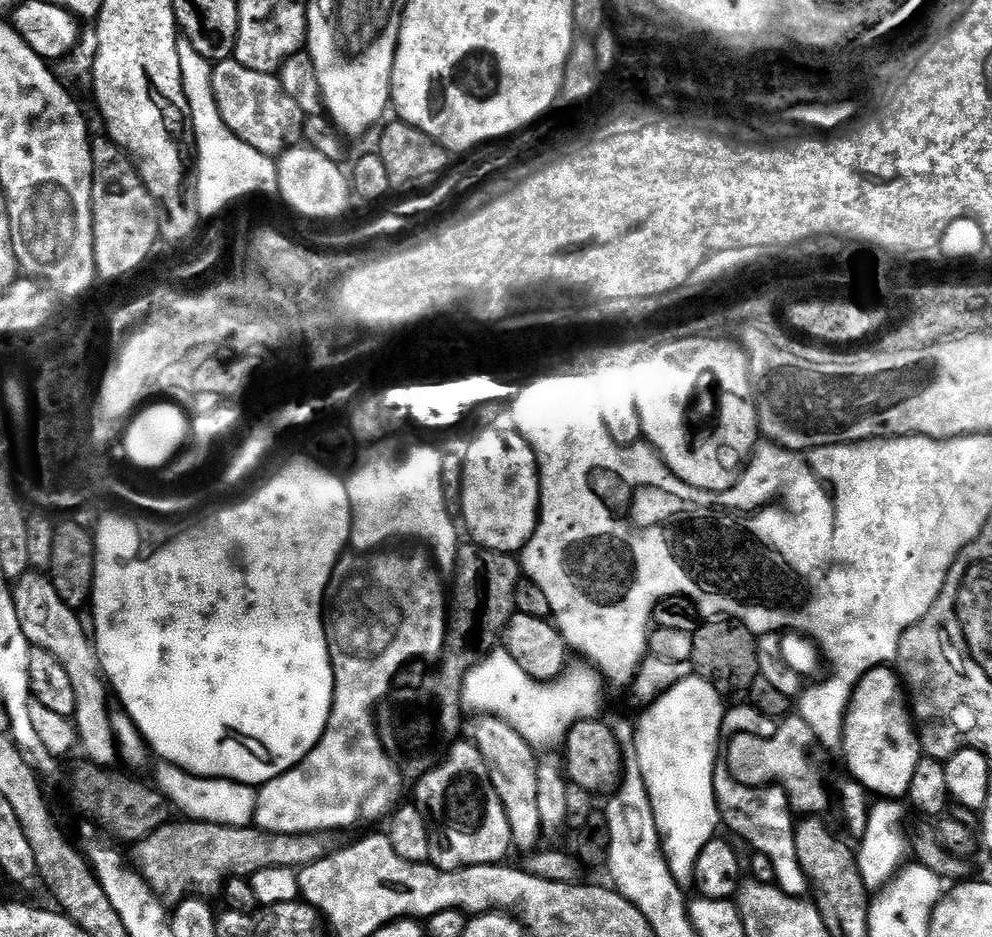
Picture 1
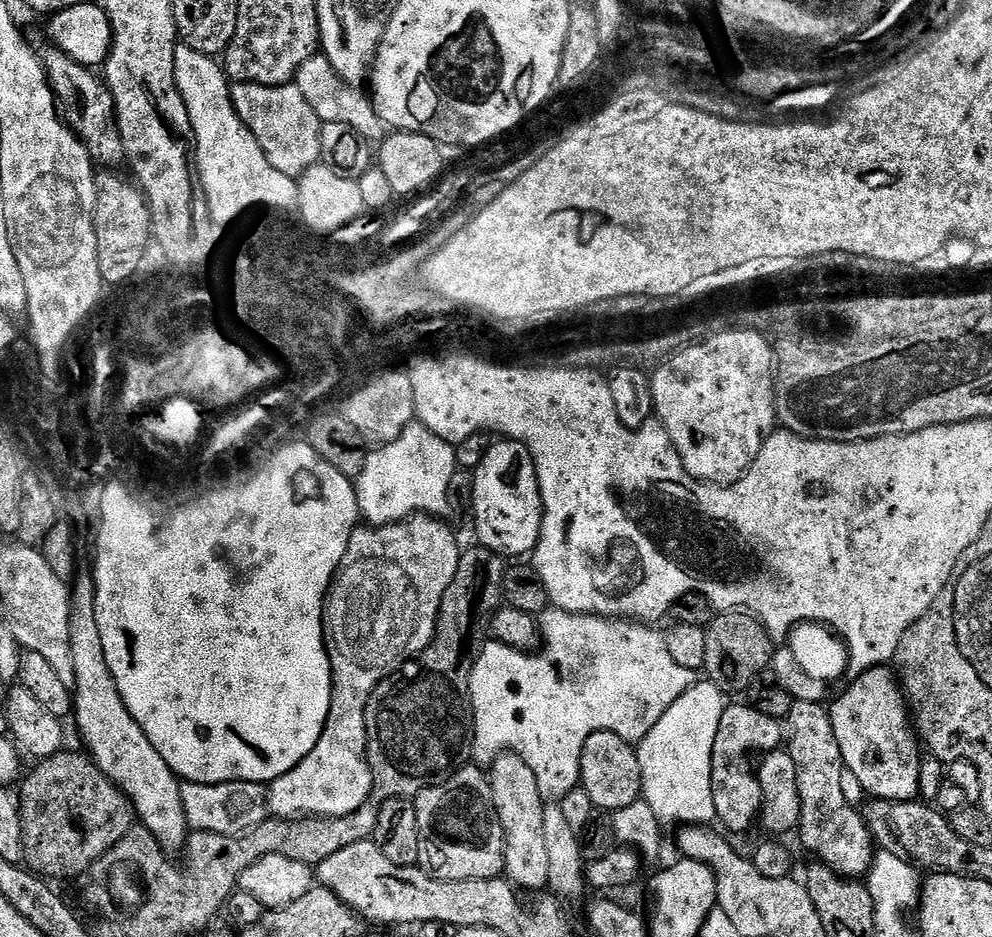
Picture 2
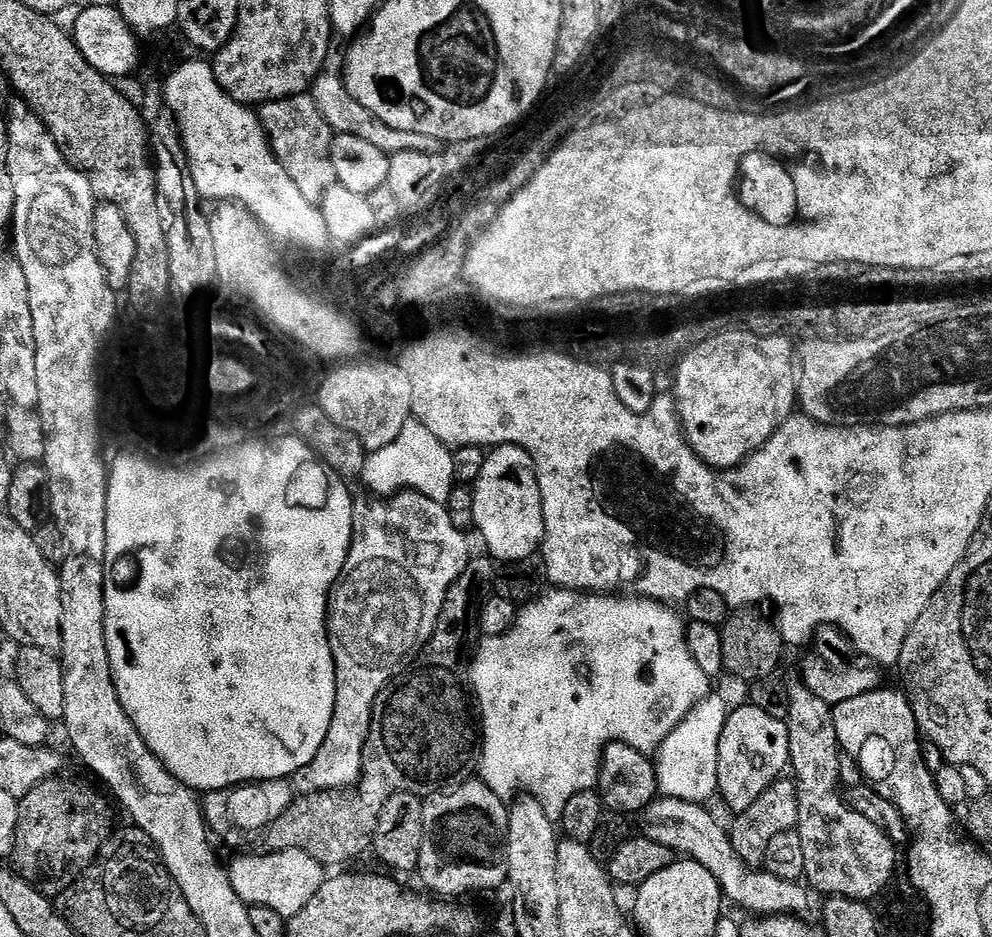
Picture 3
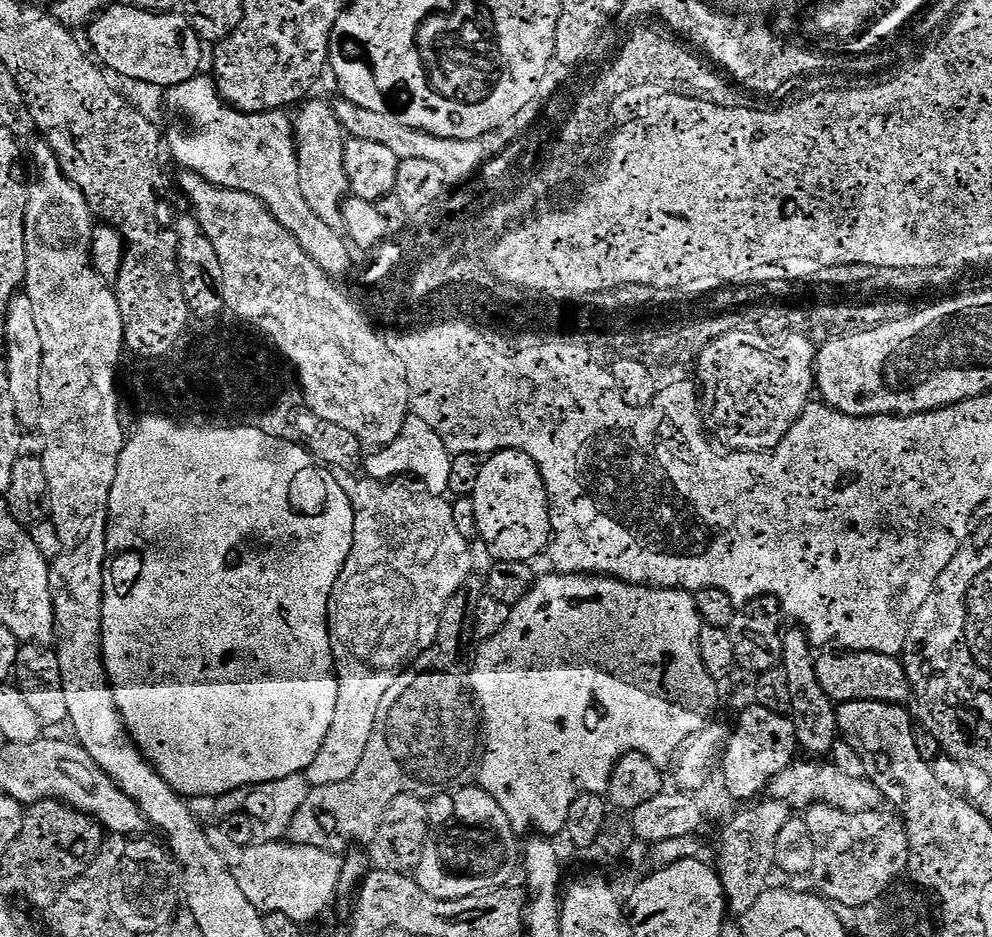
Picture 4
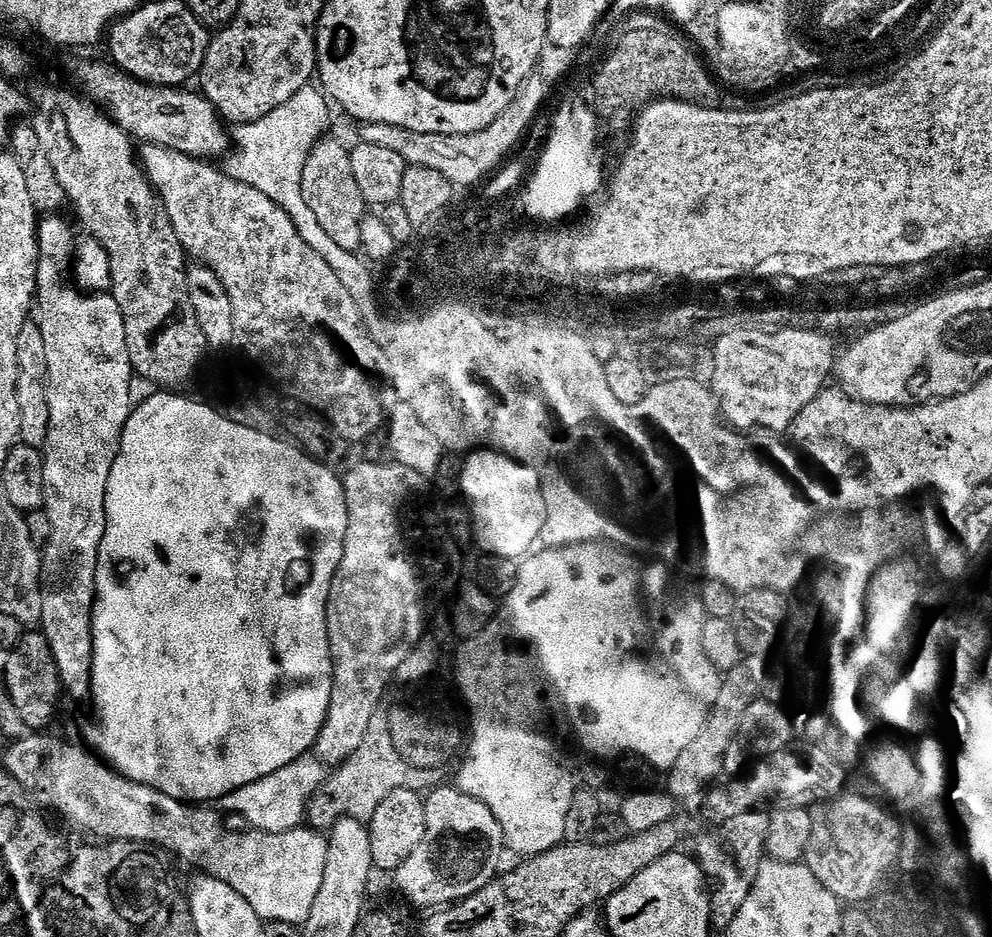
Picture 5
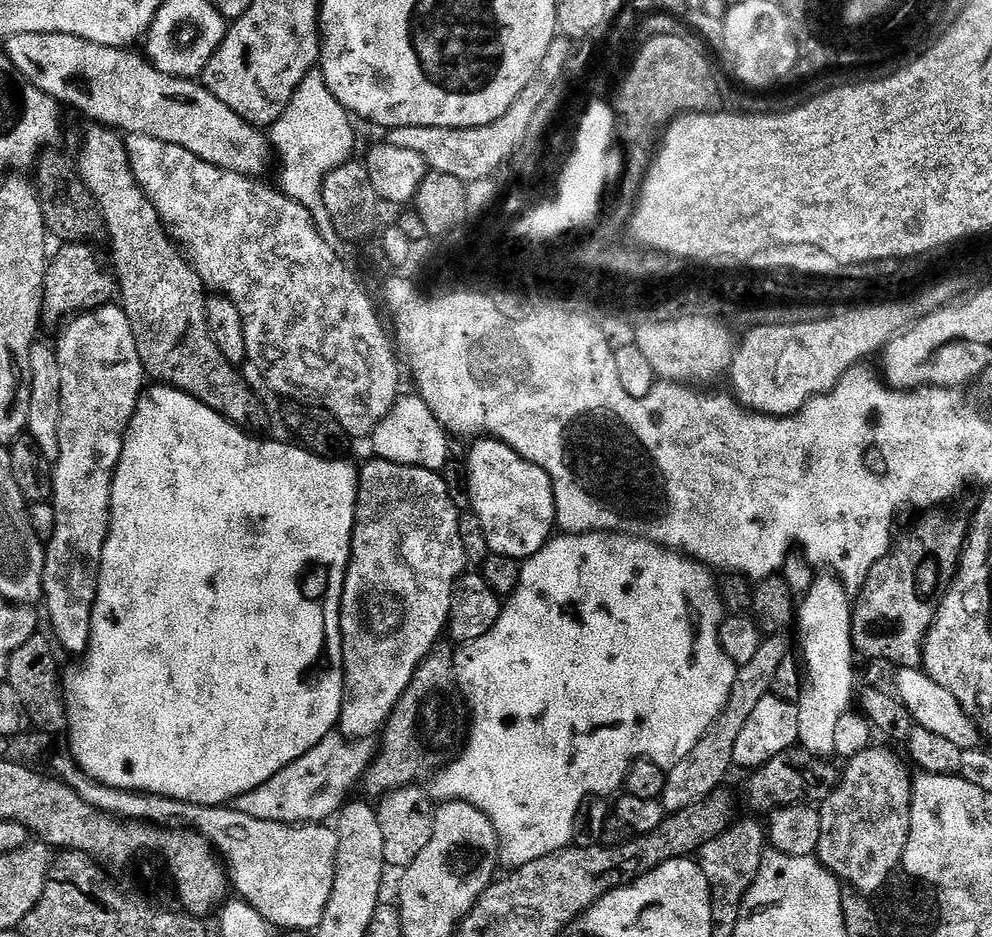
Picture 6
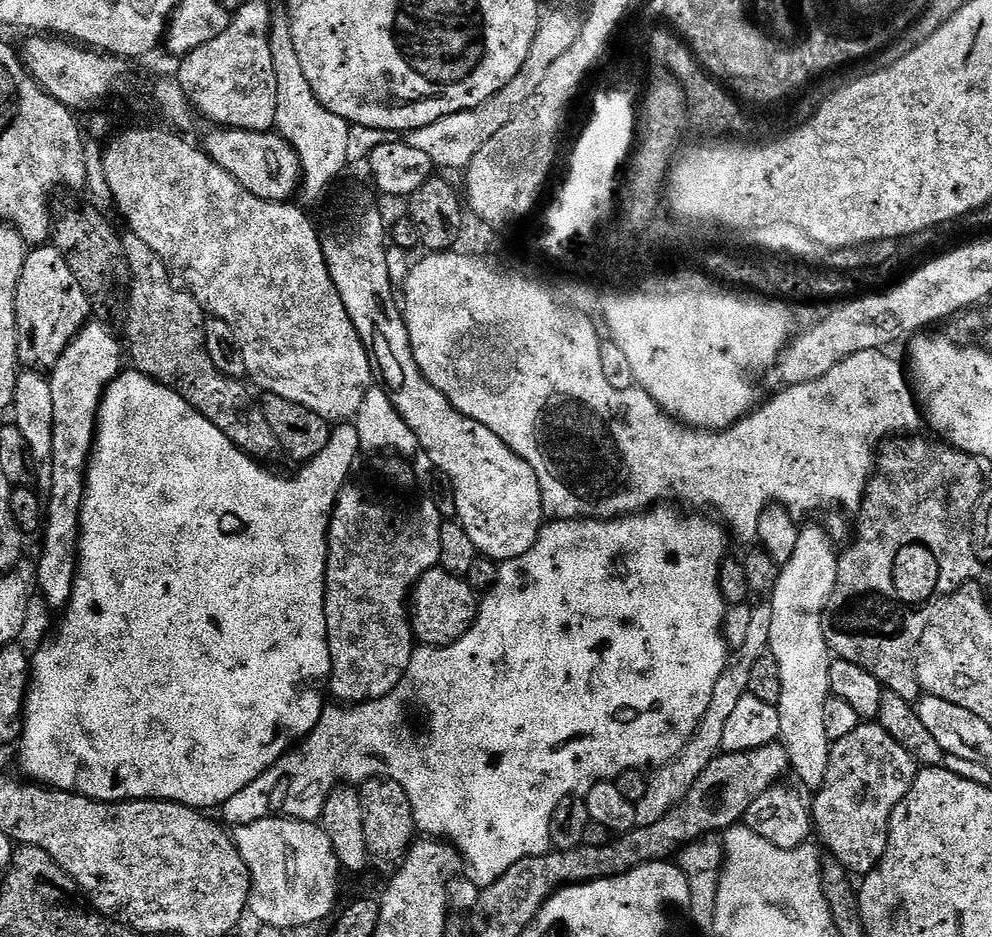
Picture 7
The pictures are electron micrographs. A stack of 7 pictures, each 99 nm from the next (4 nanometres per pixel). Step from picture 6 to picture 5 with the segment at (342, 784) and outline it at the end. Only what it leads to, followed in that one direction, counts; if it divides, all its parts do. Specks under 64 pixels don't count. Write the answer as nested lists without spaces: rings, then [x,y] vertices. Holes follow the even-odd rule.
[[[309,754],[301,756],[282,770],[259,779],[258,782],[250,782],[223,799],[225,805],[236,816],[242,816],[249,820],[253,829],[262,832],[289,832],[301,827],[305,823],[309,811],[309,805],[326,786],[330,779],[329,767],[320,758]]]

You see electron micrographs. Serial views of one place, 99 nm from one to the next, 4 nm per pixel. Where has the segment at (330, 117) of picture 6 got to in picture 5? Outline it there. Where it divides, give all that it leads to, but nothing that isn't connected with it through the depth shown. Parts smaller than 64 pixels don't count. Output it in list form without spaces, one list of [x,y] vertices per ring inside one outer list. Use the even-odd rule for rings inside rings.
[[[309,86],[294,94],[290,102],[278,106],[278,110],[266,114],[266,118],[235,125],[234,147],[223,157],[222,171],[246,186],[254,186],[254,190],[262,190],[275,204],[284,204],[288,192],[303,193],[306,162],[312,148],[325,135],[328,104],[329,97],[319,87]]]

